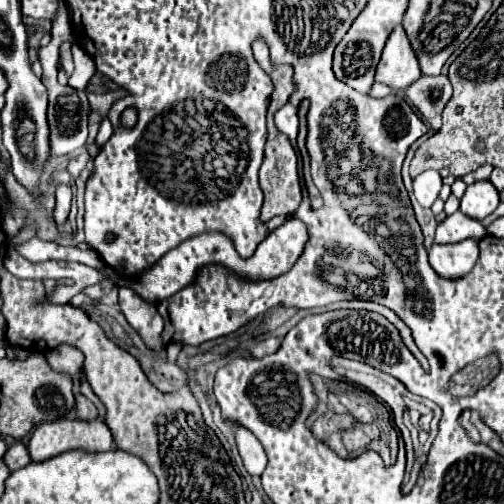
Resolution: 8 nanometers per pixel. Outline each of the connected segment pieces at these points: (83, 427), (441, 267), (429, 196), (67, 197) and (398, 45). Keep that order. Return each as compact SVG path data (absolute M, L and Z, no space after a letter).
M60 418L54 422L40 424L28 444L34 462L48 460L66 450L106 452L112 450L112 434L102 420L68 420Z
M468 238L456 244L432 244L428 250L430 266L444 278L468 274L478 260L478 240Z
M426 170L414 180L414 196L420 206L430 208L432 202L438 198L438 192L442 188L442 178L436 170Z
M56 184L55 199L54 222L56 224L64 224L68 219L68 212L71 209L72 190L70 186L68 184Z
M398 24L384 46L380 64L376 68L376 82L388 84L392 90L406 90L414 80L420 78L420 74L422 72L410 40L402 24Z

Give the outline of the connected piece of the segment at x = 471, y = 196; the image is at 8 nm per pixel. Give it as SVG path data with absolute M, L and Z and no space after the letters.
M478 180L470 184L460 198L460 210L470 218L482 220L496 210L498 202L498 190L494 188L494 184L490 180Z

